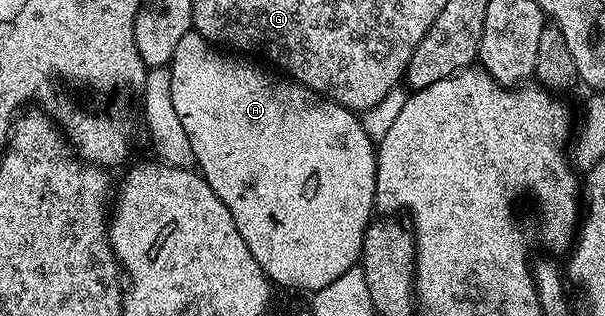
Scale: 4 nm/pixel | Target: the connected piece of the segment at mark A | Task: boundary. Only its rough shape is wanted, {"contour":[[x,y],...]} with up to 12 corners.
{"contour":[[191,29],[197,170],[271,284],[362,258],[375,140]]}

